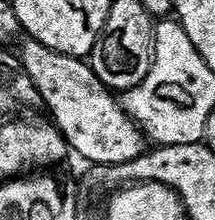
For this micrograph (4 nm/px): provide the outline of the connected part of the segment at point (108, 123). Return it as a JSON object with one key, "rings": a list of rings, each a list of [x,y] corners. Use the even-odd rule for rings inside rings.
{"rings":[[[28,37],[25,40],[18,50],[18,58],[74,153],[76,151],[92,165],[99,166],[125,163],[143,154],[146,150],[143,128],[128,114],[123,104],[114,99],[115,94],[104,86],[91,64],[79,56],[52,50],[37,39]]]}

